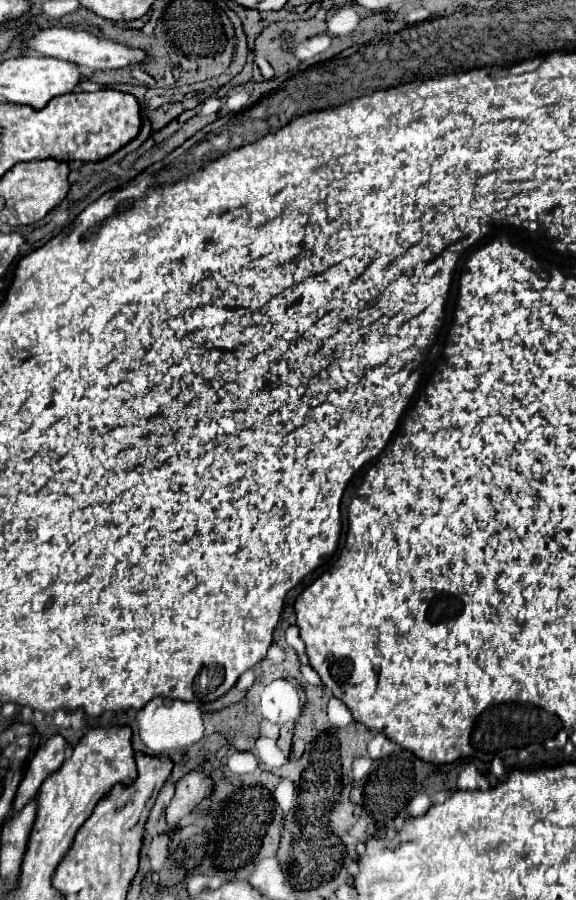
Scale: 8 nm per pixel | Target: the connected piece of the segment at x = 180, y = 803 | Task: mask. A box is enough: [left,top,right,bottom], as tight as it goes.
[166,767,210,827]

